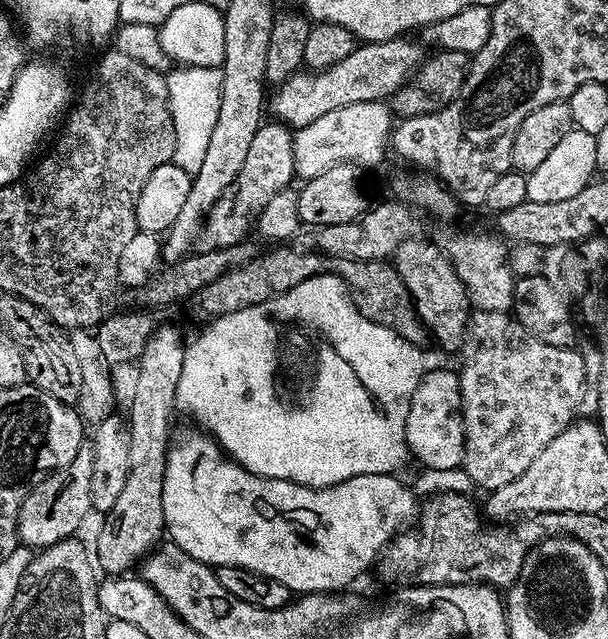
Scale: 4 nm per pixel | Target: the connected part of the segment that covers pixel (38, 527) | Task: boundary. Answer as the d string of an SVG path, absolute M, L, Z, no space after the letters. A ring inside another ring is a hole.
M84 442L78 449L74 461L62 469L54 471L46 481L42 481L22 501L22 509L18 509L18 525L16 526L16 538L25 547L33 549L43 549L54 545L63 539L71 539L77 534L76 530L84 523L84 518L90 515L92 511L92 502L90 501L90 477L94 474L94 449L91 442Z

